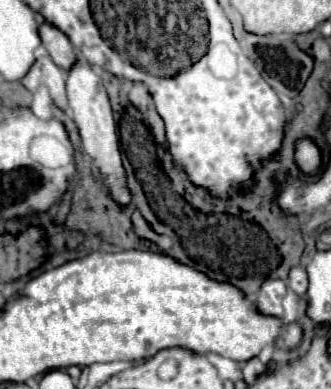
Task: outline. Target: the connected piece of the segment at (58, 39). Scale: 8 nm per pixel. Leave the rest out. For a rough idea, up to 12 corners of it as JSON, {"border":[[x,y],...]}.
{"border":[[44,22],[38,28],[50,58],[68,70],[76,60],[68,36]]}

